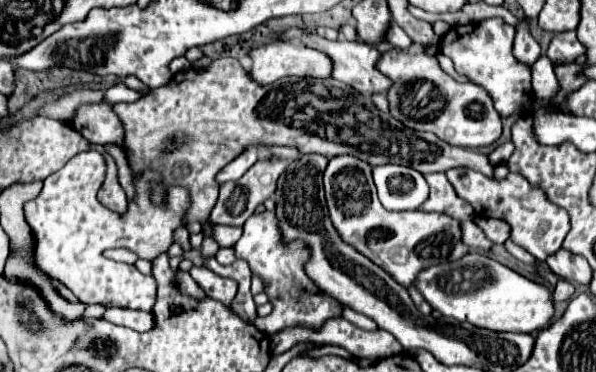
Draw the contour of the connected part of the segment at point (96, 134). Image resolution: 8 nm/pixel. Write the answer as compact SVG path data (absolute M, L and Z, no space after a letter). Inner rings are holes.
M100 102L92 106L80 106L70 126L78 130L92 144L114 142L122 146L122 124L112 112L112 106Z

